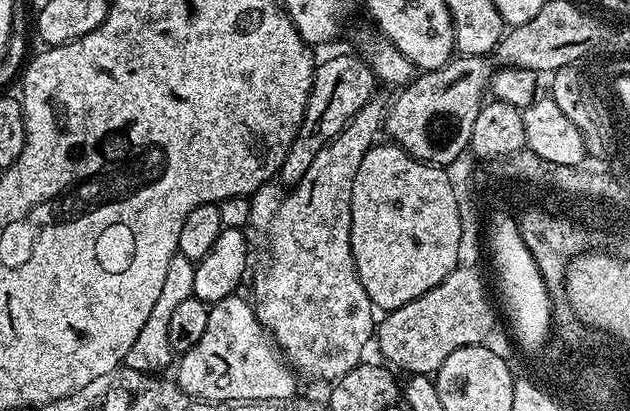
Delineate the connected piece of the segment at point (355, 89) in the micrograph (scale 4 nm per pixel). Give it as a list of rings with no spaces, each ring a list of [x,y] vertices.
[[[358,55],[355,56],[335,56],[316,67],[303,121],[293,138],[293,146],[289,146],[289,154],[285,154],[285,162],[279,168],[278,179],[287,183],[284,185],[294,186],[298,183],[322,148],[330,144],[354,115],[376,95],[377,81],[371,65]]]

